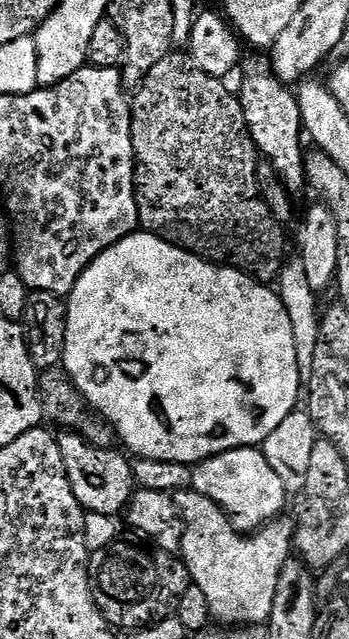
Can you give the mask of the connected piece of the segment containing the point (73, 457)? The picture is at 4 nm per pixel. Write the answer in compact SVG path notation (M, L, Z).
M68 432L58 437L57 443L61 449L71 492L75 492L75 500L79 500L81 509L89 514L110 516L117 516L119 512L121 514L135 493L134 478L129 467L130 459L124 453L117 454L116 449L104 450L93 446L86 438Z

